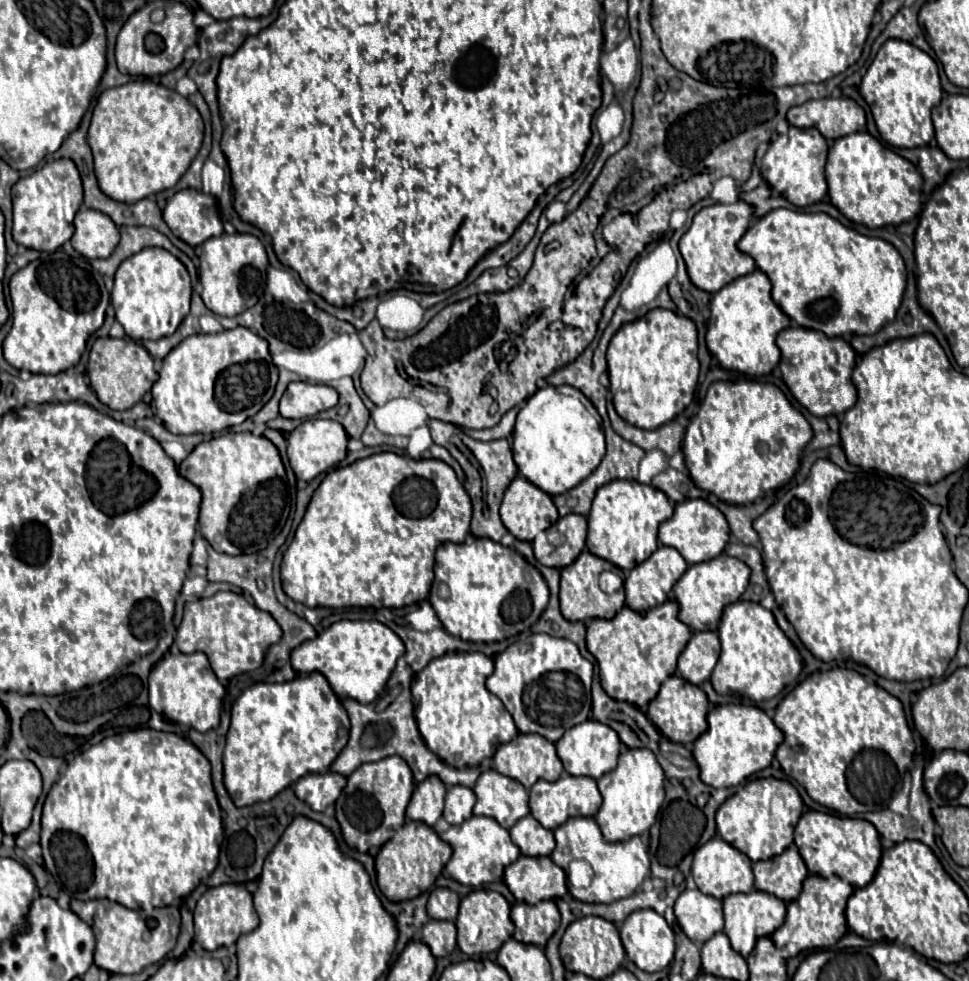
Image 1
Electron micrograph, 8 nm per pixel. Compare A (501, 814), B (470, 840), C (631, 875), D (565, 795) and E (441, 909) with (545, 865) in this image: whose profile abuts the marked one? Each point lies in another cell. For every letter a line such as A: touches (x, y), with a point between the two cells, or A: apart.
A: apart
B: touches (508, 864)
C: touches (556, 864)
D: apart
E: apart

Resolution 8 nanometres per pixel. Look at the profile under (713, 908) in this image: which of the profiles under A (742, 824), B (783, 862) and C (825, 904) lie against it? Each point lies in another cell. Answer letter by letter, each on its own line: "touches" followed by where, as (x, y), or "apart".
A: apart
B: apart
C: apart

